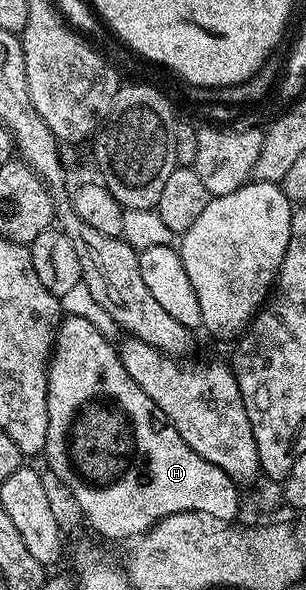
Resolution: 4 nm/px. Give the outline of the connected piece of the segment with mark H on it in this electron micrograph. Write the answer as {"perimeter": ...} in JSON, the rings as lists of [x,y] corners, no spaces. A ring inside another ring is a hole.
{"perimeter":[[[66,315],[62,319],[61,325],[57,328],[57,339],[53,342],[53,351],[49,362],[49,393],[47,394],[47,442],[43,453],[43,460],[46,460],[48,471],[53,472],[62,482],[69,487],[71,494],[75,494],[75,502],[79,502],[81,515],[86,525],[90,524],[101,536],[106,536],[109,540],[128,541],[134,536],[141,535],[142,532],[148,532],[153,525],[158,524],[164,516],[170,516],[176,512],[202,512],[211,514],[219,522],[233,522],[237,516],[237,491],[238,485],[219,466],[207,462],[175,430],[175,426],[143,394],[143,390],[130,378],[127,370],[121,365],[121,354],[116,347],[109,345],[109,340],[88,320],[85,316]]]}

